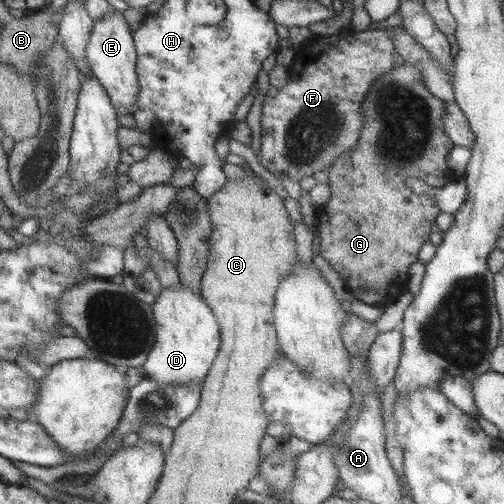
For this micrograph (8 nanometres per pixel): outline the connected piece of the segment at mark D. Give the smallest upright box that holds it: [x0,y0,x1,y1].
[143,284,221,384]

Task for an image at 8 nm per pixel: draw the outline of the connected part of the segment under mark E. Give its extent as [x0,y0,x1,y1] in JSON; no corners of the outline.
[86,10,141,114]

